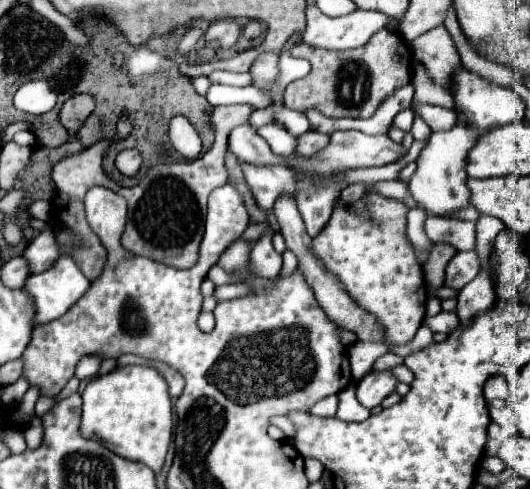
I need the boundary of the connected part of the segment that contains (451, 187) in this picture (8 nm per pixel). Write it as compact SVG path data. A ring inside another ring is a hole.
M455 124L449 130L443 132L433 132L429 138L427 148L421 152L421 156L417 158L417 172L413 174L413 178L407 182L413 198L429 212L429 214L437 214L437 216L445 216L451 214L455 210L461 210L465 206L469 206L469 188L465 186L467 182L467 172L465 172L465 164L467 164L467 154L469 150L477 144L477 140L487 134L489 130L481 130L481 128L471 128L471 126L463 126L463 124Z

